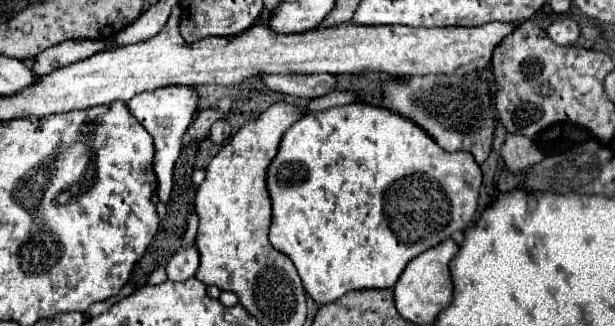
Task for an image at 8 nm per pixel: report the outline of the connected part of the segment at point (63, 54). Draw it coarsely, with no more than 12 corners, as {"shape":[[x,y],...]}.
{"shape":[[66,40],[34,58],[32,74],[106,50],[102,40]]}

